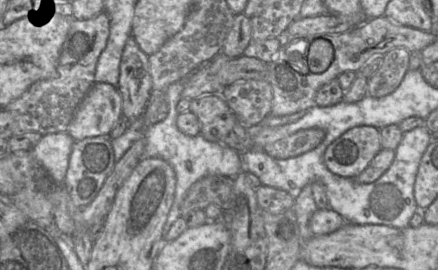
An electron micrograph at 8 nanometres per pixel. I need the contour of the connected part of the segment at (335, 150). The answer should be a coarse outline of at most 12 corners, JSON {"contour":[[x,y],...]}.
{"contour":[[356,126],[327,147],[332,173],[353,178],[381,149],[380,129]]}

